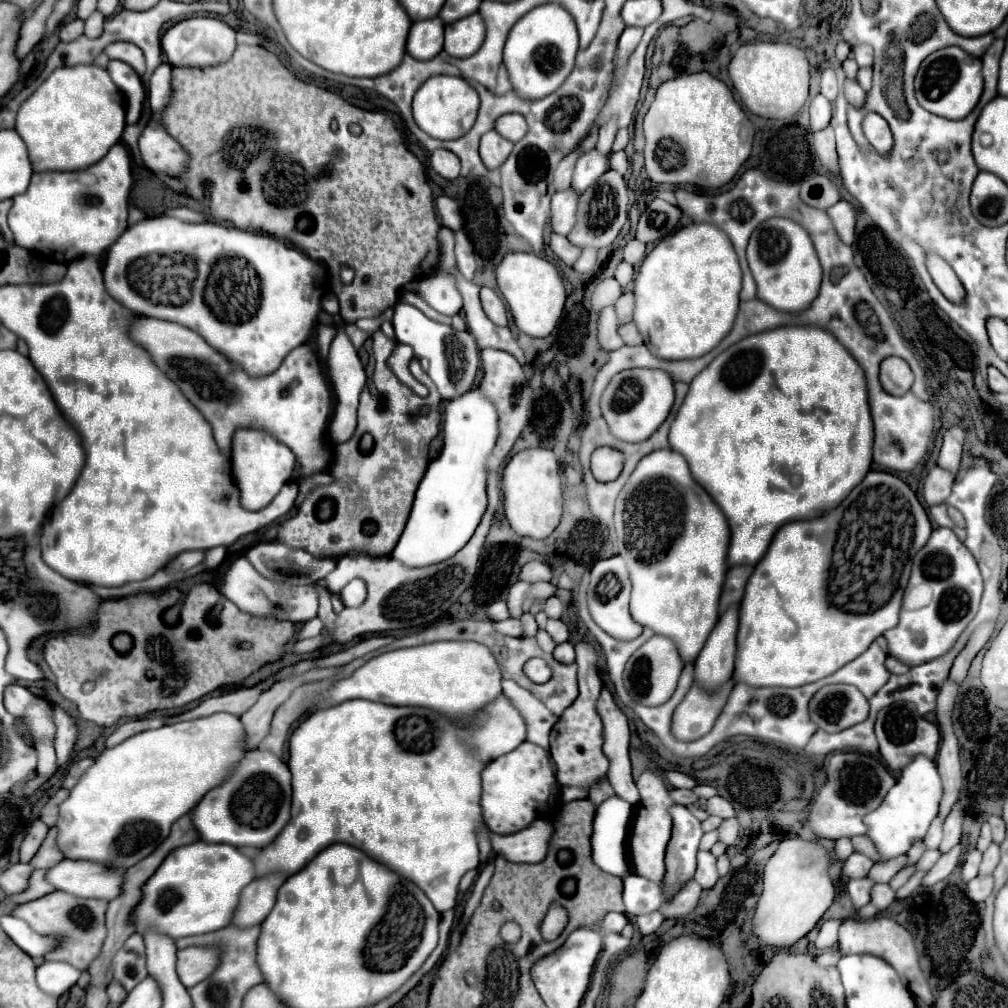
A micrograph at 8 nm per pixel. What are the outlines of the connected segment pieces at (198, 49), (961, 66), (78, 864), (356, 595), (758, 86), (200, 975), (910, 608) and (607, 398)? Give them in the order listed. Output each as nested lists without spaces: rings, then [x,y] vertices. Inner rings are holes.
[[[207,16],[177,22],[161,36],[161,48],[163,48],[171,66],[187,66],[187,68],[217,66],[217,64],[227,62],[233,56],[235,46],[237,46],[235,30],[229,28],[221,20],[207,18]]]
[[[957,46],[941,48],[941,50],[929,54],[921,62],[919,72],[915,76],[915,98],[917,98],[917,102],[925,110],[929,110],[941,118],[949,118],[949,120],[965,118],[977,106],[981,92],[983,92],[981,60],[969,56],[967,52],[963,52]]]
[[[61,860],[45,874],[55,890],[79,896],[79,898],[105,898],[113,900],[121,892],[121,880],[125,870],[105,868],[101,864],[85,860]]]
[[[351,580],[343,590],[341,590],[341,602],[347,608],[357,608],[359,604],[365,602],[367,596],[367,588],[365,586],[357,586],[357,580]]]
[[[781,42],[743,44],[729,64],[729,78],[741,104],[755,116],[783,120],[801,110],[809,92],[809,62],[805,52]]]
[[[185,948],[177,950],[177,974],[185,988],[205,980],[217,966],[219,952],[215,948]]]
[[[935,528],[929,542],[913,556],[899,624],[883,634],[889,656],[897,656],[903,664],[917,666],[949,652],[967,624],[975,618],[981,594],[983,578],[973,554],[951,528]]]
[[[633,368],[623,370],[605,388],[601,396],[601,412],[605,422],[609,424],[609,432],[617,436],[617,440],[625,442],[643,442],[647,440],[667,418],[675,400],[673,380],[667,372]]]

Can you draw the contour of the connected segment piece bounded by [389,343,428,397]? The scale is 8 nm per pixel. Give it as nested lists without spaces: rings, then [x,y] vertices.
[[[398,343],[392,355],[389,356],[389,366],[399,376],[399,380],[409,386],[416,394],[426,397],[428,390],[410,373],[409,360],[413,360],[413,350],[409,346],[405,346],[405,344]]]

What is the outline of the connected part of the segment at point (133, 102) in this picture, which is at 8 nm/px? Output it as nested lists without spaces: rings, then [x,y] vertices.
[[[111,60],[107,64],[107,72],[125,96],[125,102],[127,102],[125,120],[127,120],[127,124],[135,124],[141,116],[141,104],[145,98],[145,90],[143,90],[139,76],[135,74],[135,70],[131,66],[127,66],[125,62],[119,62],[119,60]]]

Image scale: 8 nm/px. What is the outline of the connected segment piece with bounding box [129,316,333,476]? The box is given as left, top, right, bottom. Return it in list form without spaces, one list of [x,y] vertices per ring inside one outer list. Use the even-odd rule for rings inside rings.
[[[135,318],[129,326],[129,338],[141,344],[155,366],[173,380],[185,398],[205,416],[221,450],[231,454],[231,436],[237,428],[255,426],[271,432],[295,452],[301,464],[301,476],[327,470],[331,462],[331,446],[323,444],[327,420],[333,408],[329,382],[319,366],[315,352],[303,344],[297,346],[281,362],[271,376],[249,378],[245,372],[227,362],[193,330],[157,318]]]

